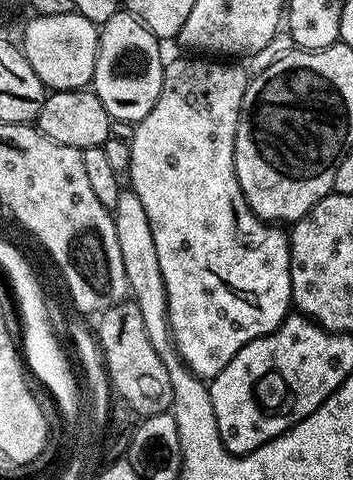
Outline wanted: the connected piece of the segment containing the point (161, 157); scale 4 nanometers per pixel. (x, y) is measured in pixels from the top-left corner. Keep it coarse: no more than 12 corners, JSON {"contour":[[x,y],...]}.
{"contour":[[170,58],[132,128],[180,362],[291,313],[288,234],[235,173],[250,72]]}

